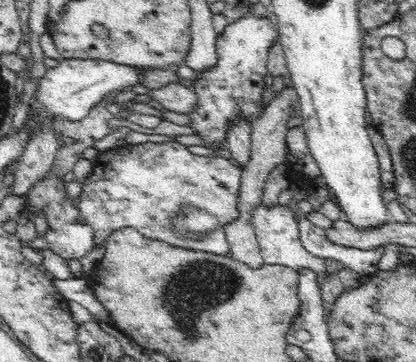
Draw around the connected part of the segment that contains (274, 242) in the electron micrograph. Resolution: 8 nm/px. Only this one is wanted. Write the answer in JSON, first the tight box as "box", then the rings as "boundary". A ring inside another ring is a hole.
{"box":[250,203,326,274],"boundary":[[[260,203],[254,210],[251,210],[250,224],[252,224],[252,228],[256,232],[256,240],[260,244],[260,255],[268,265],[284,265],[294,270],[303,267],[316,274],[320,271],[326,271],[325,258],[312,255],[304,248],[304,244],[300,240],[298,224],[294,220],[294,214],[290,207],[276,203],[270,208],[265,203]]]}

